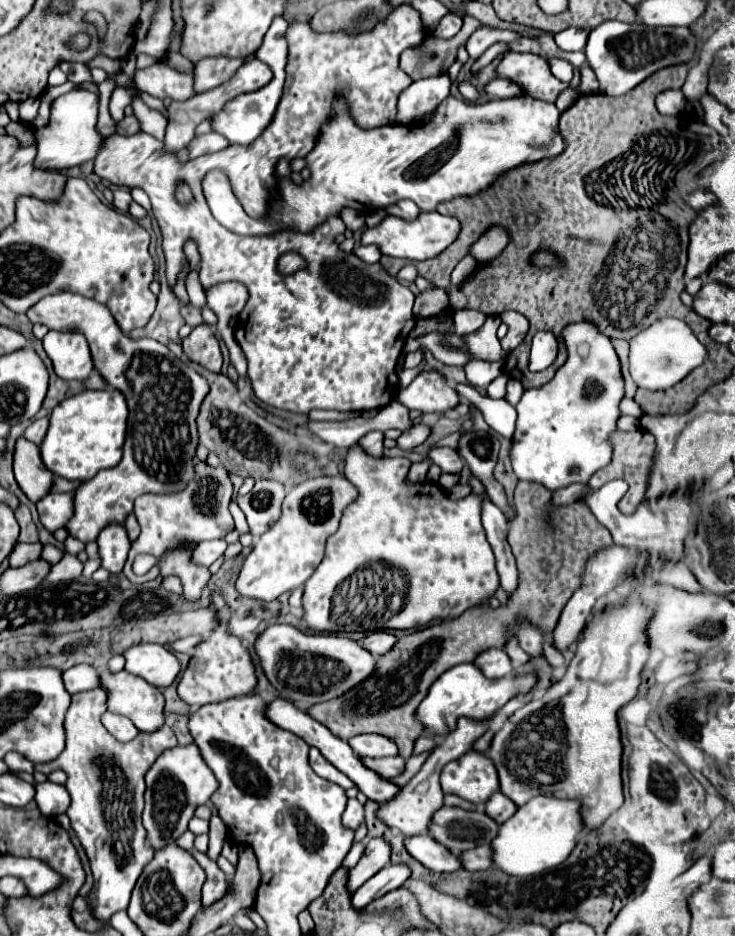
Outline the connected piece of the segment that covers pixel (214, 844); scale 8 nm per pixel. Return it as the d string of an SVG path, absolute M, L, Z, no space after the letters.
M216 809L212 810L209 828L209 847L207 855L212 860L217 860L219 857L223 844L228 837L228 829L222 819L219 817Z

